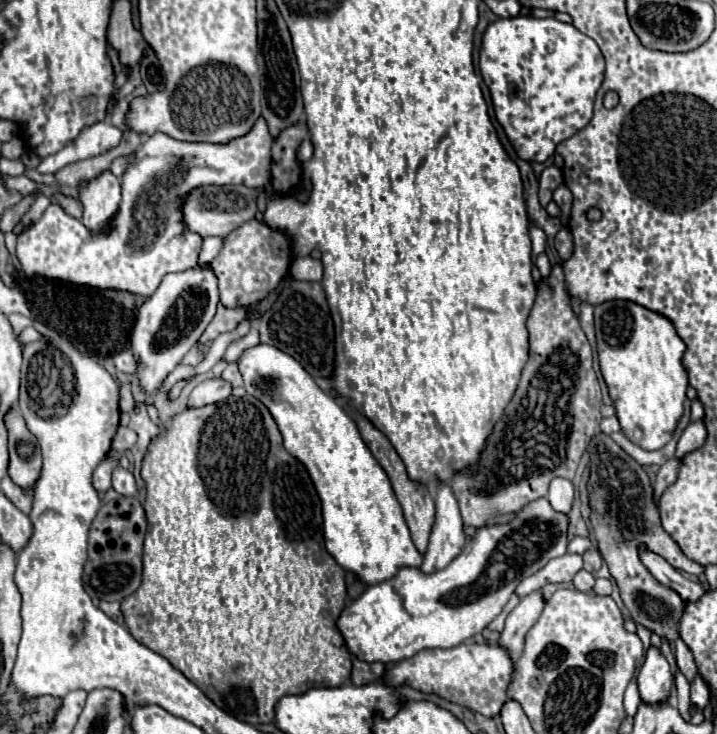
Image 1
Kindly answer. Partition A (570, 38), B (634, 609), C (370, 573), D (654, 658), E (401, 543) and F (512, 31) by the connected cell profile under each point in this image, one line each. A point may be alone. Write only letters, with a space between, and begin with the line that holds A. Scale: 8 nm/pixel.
A F
B
C E
D

